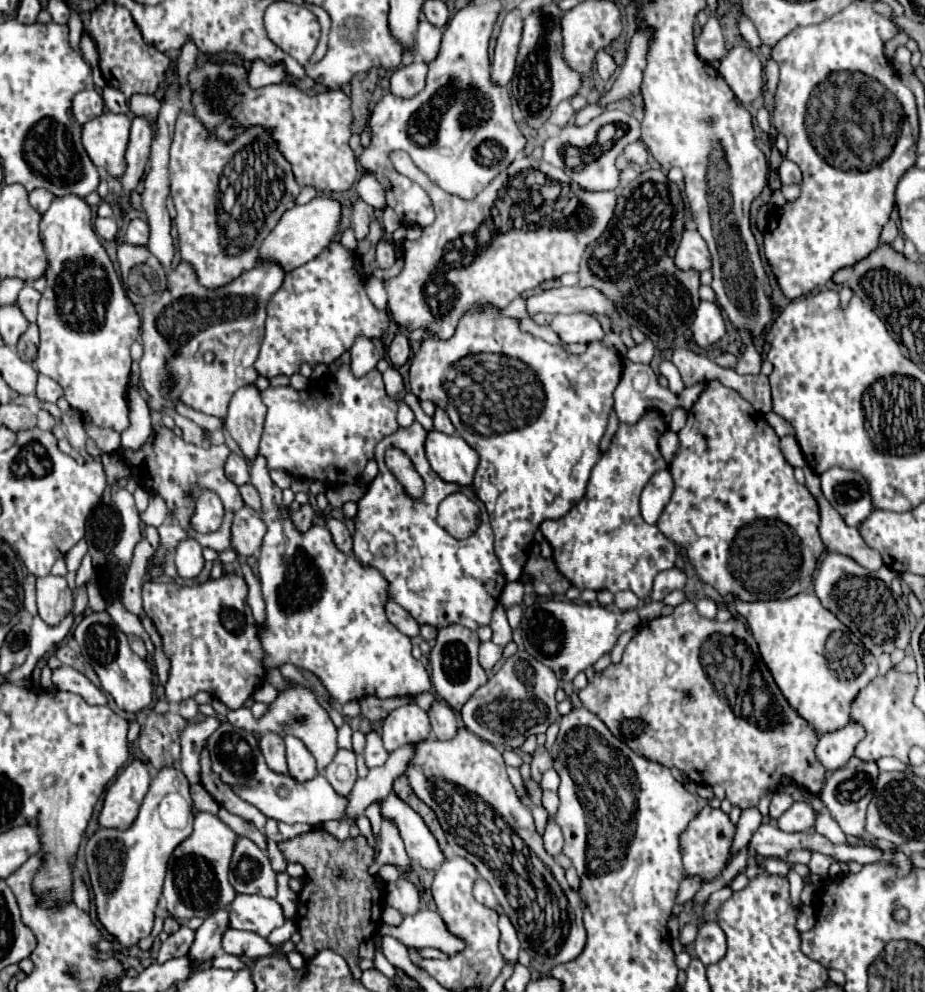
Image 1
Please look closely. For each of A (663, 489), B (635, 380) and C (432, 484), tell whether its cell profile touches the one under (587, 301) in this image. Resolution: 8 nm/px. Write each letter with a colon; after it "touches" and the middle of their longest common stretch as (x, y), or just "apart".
A: apart
B: apart
C: apart

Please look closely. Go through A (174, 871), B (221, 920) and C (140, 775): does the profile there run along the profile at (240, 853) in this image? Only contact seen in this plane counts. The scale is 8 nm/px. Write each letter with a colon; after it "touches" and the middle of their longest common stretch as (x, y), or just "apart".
A: touches (230, 867)
B: apart
C: apart

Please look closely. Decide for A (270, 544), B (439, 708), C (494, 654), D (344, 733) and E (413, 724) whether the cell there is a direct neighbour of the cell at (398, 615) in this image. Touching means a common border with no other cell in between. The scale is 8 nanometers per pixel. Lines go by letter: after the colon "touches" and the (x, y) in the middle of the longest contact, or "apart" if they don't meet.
A: touches (392, 623)
B: apart
C: apart
D: apart
E: apart

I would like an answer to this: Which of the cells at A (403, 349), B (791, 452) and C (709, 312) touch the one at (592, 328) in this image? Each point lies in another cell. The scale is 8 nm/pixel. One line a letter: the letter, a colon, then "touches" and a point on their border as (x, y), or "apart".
A: apart
B: apart
C: apart

